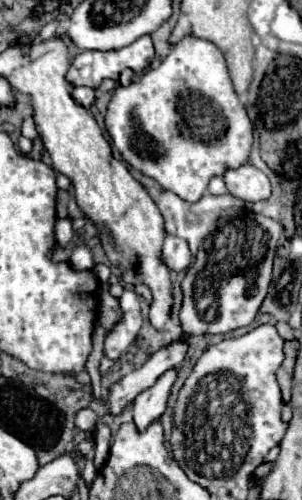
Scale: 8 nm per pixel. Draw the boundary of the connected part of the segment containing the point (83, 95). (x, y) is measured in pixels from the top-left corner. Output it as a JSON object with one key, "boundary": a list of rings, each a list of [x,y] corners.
{"boundary":[[[75,87],[75,89],[71,91],[71,95],[73,95],[73,99],[75,99],[81,107],[89,109],[89,107],[93,105],[93,99],[95,99],[95,89],[91,89],[91,87]]]}

